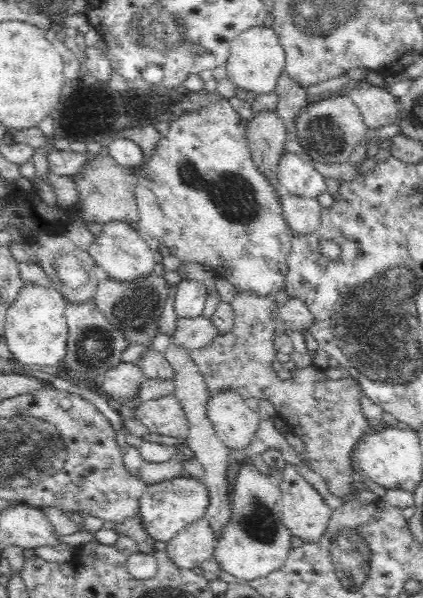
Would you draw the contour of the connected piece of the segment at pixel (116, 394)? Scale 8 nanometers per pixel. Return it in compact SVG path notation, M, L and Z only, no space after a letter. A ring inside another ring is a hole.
M121 363L105 373L100 386L110 397L110 402L121 401L122 405L137 395L144 379L146 377L138 364Z

